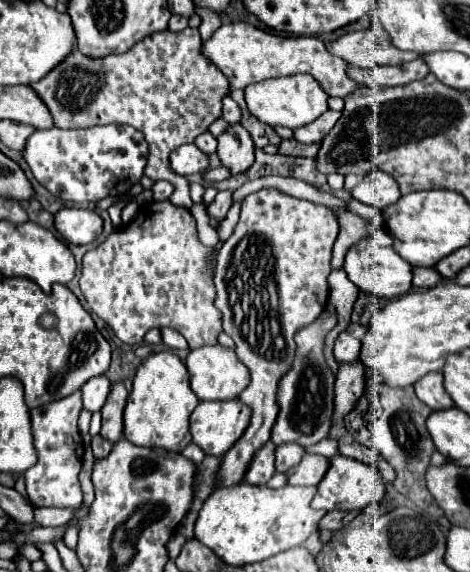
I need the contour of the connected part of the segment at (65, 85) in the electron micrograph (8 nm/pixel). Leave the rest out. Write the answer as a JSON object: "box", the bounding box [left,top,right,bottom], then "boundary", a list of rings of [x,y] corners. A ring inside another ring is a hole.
{"box":[29,27,229,209],"boundary":[[[187,27],[179,33],[169,29],[157,31],[135,43],[129,51],[101,59],[87,57],[75,49],[61,65],[53,67],[41,81],[29,87],[41,95],[55,125],[61,129],[119,123],[141,131],[149,145],[143,175],[153,181],[171,181],[175,185],[173,205],[183,209],[193,207],[189,181],[171,171],[169,153],[185,143],[193,143],[205,133],[221,117],[221,99],[229,95],[227,77],[201,55],[197,29]]]}

